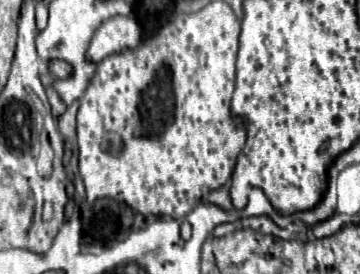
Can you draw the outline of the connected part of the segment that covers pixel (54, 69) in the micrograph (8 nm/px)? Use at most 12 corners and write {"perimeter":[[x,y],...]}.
{"perimeter":[[50,60],[48,72],[56,78],[70,76],[72,66],[64,60]]}

